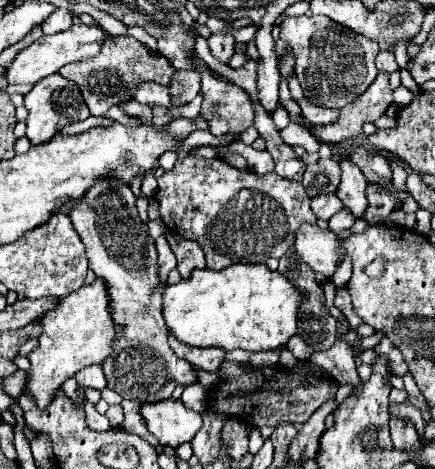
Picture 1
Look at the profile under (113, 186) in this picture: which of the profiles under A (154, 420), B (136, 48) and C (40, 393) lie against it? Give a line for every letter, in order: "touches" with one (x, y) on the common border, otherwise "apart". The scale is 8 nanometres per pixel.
A: touches (155, 401)
B: apart
C: touches (111, 317)

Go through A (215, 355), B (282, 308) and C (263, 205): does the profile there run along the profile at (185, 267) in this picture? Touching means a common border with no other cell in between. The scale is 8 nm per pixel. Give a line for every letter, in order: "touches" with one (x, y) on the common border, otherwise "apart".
A: apart
B: touches (193, 270)
C: touches (193, 241)

